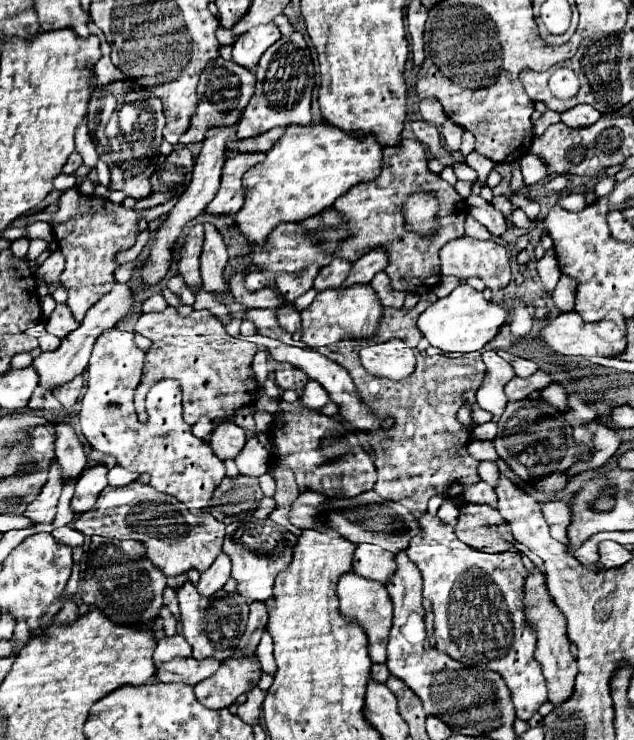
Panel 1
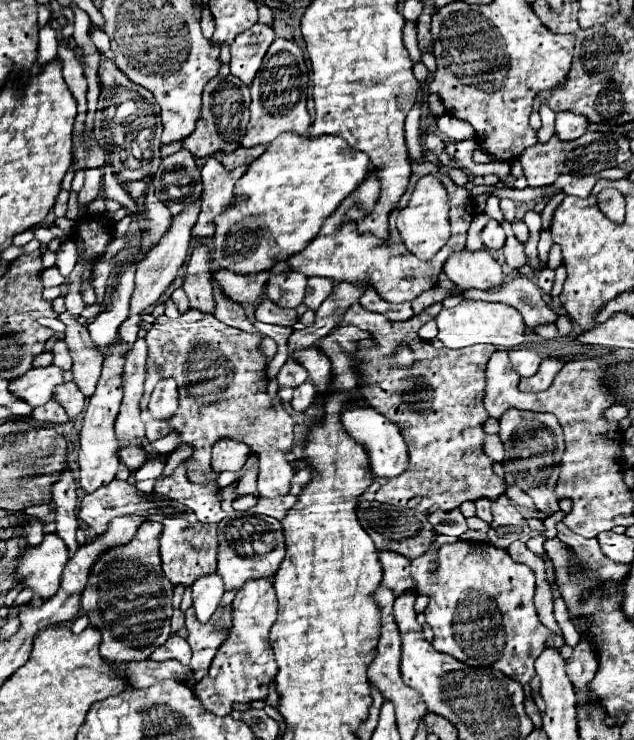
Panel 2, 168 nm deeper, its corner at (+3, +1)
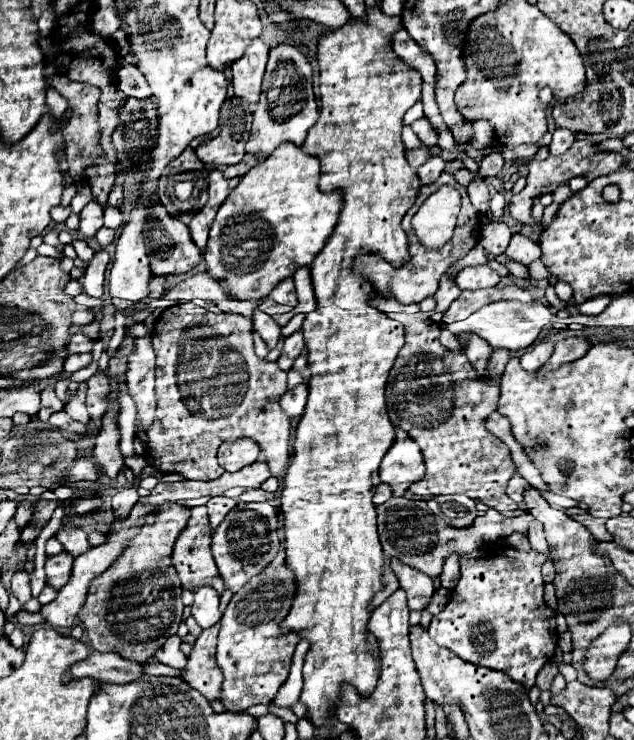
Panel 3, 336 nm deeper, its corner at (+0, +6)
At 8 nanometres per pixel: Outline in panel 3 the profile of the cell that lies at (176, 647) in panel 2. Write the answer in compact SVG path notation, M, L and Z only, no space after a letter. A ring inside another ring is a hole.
M171 636L165 642L165 646L159 652L155 652L155 660L161 662L161 664L167 664L171 668L183 670L185 664L187 664L187 658L183 656L183 652L181 652L179 646L181 646L181 638L179 636Z

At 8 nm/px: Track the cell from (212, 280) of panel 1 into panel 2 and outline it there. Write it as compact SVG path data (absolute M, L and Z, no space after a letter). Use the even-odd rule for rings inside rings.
M212 281L212 289L214 289L214 301L216 301L214 315L216 315L222 323L226 323L226 325L232 325L232 327L238 327L238 329L242 329L242 331L254 333L256 329L254 329L252 323L246 319L242 305L236 303L236 301L232 301L232 299L228 299L228 297L222 293L222 289L220 289L220 285L218 285L216 281Z

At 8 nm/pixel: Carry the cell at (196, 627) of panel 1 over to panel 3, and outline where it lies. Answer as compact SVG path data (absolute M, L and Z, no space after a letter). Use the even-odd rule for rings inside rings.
M219 624L207 628L197 638L193 652L187 660L187 666L181 672L181 678L195 690L199 690L209 702L219 700L223 672L215 662L215 646L217 646Z

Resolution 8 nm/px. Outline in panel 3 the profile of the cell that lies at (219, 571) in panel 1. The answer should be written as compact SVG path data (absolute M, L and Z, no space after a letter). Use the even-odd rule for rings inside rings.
M199 588L195 592L195 602L191 608L193 618L197 620L197 624L205 630L211 628L213 624L219 622L221 612L219 612L219 594L213 588Z

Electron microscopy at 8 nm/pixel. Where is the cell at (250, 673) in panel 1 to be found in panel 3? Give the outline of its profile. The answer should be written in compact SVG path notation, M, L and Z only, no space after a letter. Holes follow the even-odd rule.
M281 546L271 564L233 594L227 610L223 612L219 622L217 664L225 676L221 702L229 712L243 712L255 704L271 704L287 680L299 634L281 628L281 622L291 610L293 596L295 576L285 564L285 548Z

